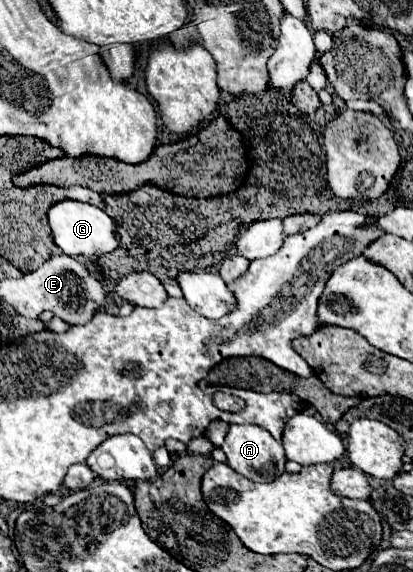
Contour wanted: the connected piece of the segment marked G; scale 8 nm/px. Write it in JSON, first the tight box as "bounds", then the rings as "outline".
{"bounds":[48,200,118,256],"outline":[[[62,200],[50,206],[48,224],[52,228],[52,236],[56,246],[68,256],[100,256],[118,248],[116,242],[116,226],[112,218],[102,210],[88,202],[78,200]]]}

